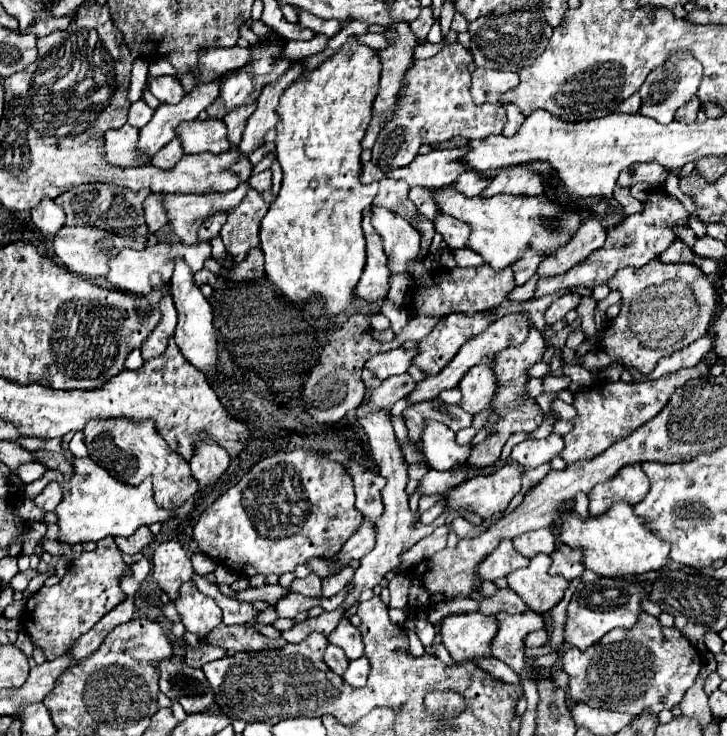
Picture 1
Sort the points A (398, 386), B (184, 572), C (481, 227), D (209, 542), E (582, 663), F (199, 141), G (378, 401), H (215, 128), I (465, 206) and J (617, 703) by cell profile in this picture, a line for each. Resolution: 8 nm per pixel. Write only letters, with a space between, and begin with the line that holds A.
A G
B
C I
D
E J
F H

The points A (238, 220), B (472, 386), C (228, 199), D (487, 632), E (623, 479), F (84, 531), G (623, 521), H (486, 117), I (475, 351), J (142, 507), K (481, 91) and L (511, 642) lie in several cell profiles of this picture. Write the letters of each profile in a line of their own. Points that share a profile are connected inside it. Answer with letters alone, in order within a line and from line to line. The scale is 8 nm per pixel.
A
B
C
D
E
F J
G
H
I
K
L

